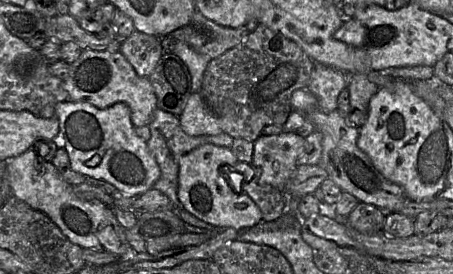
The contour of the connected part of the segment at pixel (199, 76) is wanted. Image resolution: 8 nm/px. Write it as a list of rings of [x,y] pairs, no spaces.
[[[182,28],[176,29],[171,34],[174,39],[172,52],[179,56],[187,65],[192,80],[192,93],[200,93],[202,90],[203,75],[211,58],[200,54],[182,40]]]

